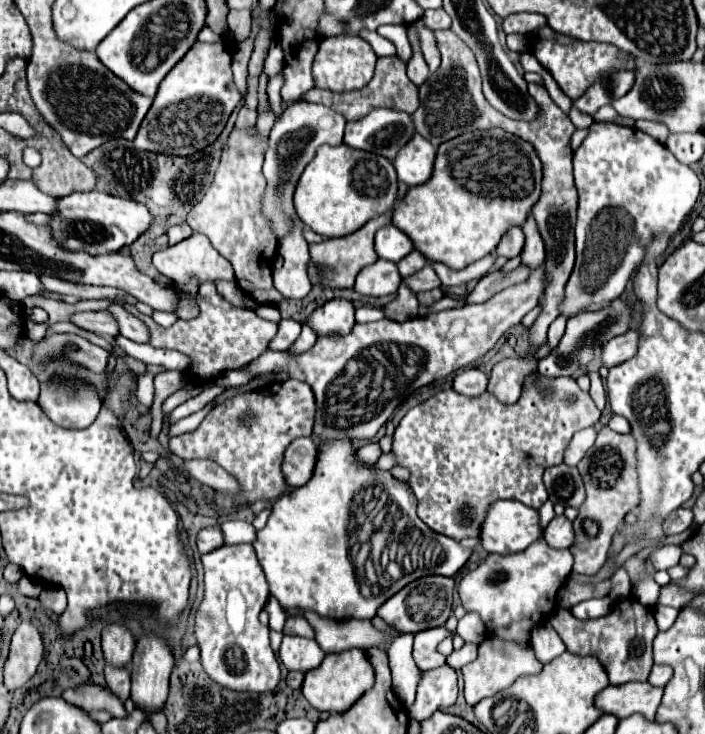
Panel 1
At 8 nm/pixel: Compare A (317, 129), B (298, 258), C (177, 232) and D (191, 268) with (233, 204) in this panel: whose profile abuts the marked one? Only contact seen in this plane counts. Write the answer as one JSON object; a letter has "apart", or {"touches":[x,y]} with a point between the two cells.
{"A":{"touches":[262,195]},"B":{"touches":[276,288]},"C":{"touches":[190,226]},"D":{"touches":[218,252]}}

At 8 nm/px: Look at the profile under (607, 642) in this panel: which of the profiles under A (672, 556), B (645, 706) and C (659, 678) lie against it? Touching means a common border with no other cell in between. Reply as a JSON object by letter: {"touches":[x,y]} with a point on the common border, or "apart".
{"A":"apart","B":{"touches":[627,682]},"C":{"touches":[649,673]}}

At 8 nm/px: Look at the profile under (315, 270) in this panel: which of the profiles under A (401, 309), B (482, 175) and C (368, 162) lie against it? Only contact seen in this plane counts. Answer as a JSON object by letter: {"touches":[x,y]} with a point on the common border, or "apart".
{"A":"apart","B":{"touches":[392,215]},"C":{"touches":[361,227]}}

